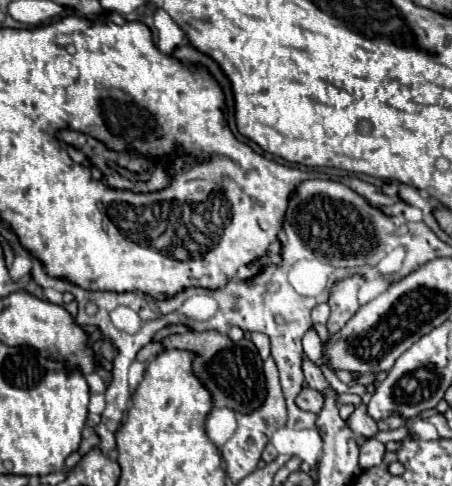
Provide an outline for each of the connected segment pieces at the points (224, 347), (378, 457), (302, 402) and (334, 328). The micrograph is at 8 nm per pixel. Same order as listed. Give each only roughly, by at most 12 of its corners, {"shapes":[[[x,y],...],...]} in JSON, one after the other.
{"shapes":[[[216,330],[170,334],[192,350],[216,408],[250,414],[266,402],[252,340]],[[368,438],[360,446],[360,468],[382,462],[382,442]],[[308,386],[296,398],[302,410],[318,414],[326,396]],[[362,274],[336,280],[328,332],[336,334],[360,308]]]}

